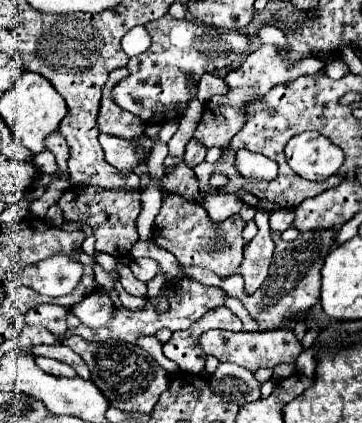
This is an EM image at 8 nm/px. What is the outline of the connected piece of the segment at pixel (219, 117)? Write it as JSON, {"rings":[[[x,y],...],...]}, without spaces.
{"rings":[[[261,45],[257,51],[249,53],[245,63],[227,73],[225,83],[227,83],[227,93],[225,95],[215,95],[203,111],[203,117],[195,129],[195,139],[201,139],[203,145],[207,147],[219,147],[219,149],[227,149],[231,139],[237,135],[237,131],[243,129],[245,125],[245,105],[251,103],[255,97],[265,95],[267,91],[271,91],[275,85],[281,83],[289,83],[295,81],[297,77],[304,75],[315,75],[323,69],[323,61],[317,61],[316,57],[307,57],[301,63],[293,63],[293,67],[285,67],[285,63],[281,63],[281,59],[277,59],[277,47],[275,45]]]}

